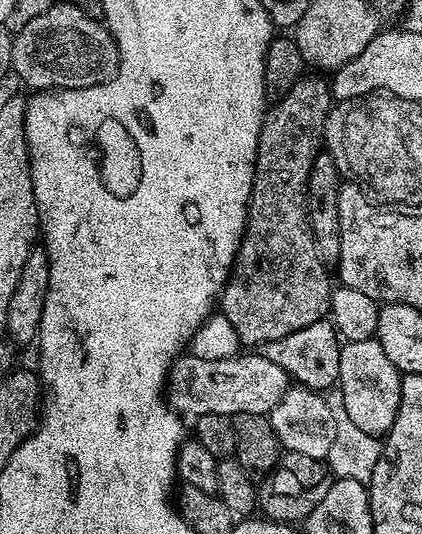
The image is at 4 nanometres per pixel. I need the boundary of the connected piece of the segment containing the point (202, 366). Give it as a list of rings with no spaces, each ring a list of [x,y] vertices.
[[[244,352],[222,360],[202,360],[193,356],[181,356],[171,368],[166,383],[166,401],[177,414],[181,416],[199,416],[201,414],[263,414],[271,415],[273,408],[278,404],[290,389],[290,375],[278,368],[271,360],[266,360],[263,353]]]

